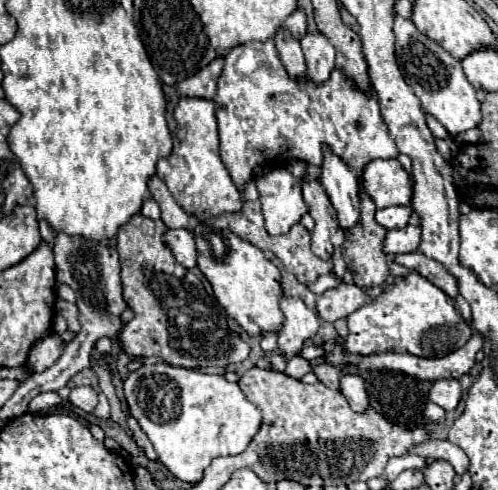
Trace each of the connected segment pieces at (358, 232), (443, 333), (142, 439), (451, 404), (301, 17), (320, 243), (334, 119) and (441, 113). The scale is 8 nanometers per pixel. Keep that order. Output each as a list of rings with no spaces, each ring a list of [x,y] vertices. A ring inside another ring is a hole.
[[[360,193],[360,209],[362,209],[360,223],[346,233],[346,241],[342,245],[342,255],[344,255],[344,261],[346,261],[348,269],[354,275],[354,283],[358,287],[362,287],[362,289],[366,289],[366,287],[380,287],[386,281],[386,277],[388,277],[386,253],[384,253],[386,229],[374,221],[376,207],[370,201],[370,197],[364,195],[364,193]]]
[[[408,273],[396,279],[396,283],[382,291],[370,305],[360,307],[348,317],[350,335],[346,347],[352,353],[370,355],[382,351],[410,353],[418,357],[444,357],[462,347],[472,335],[472,329],[462,319],[454,301],[420,273]]]
[[[128,417],[128,427],[130,427],[130,431],[132,431],[134,439],[136,439],[136,445],[146,453],[146,457],[148,457],[152,463],[158,463],[158,455],[154,453],[154,447],[150,445],[148,437],[142,433],[142,429],[140,429],[140,425],[136,423],[134,417]]]
[[[438,379],[438,381],[434,381],[430,395],[428,395],[430,401],[434,401],[436,405],[440,405],[446,411],[456,409],[460,397],[462,397],[462,391],[460,391],[458,379]]]
[[[296,9],[290,17],[286,17],[284,25],[288,27],[288,31],[296,39],[302,39],[306,35],[306,27],[308,27],[308,23],[306,23],[306,11],[304,9]]]
[[[302,181],[302,193],[306,205],[310,207],[310,215],[316,221],[316,227],[312,231],[312,253],[322,257],[324,261],[330,261],[332,259],[330,237],[338,231],[336,211],[318,181],[310,181],[310,183]]]
[[[272,39],[238,45],[226,55],[214,103],[220,155],[240,191],[244,191],[244,185],[256,177],[256,167],[286,167],[294,159],[322,165],[324,147],[338,153],[338,157],[358,173],[374,159],[398,157],[398,149],[380,115],[378,95],[372,87],[366,91],[358,89],[342,69],[334,69],[330,79],[322,85],[312,79],[304,81],[290,77]],[[246,47],[256,51],[258,65],[256,71],[250,69],[242,73],[236,63]]]
[[[394,17],[394,35],[398,67],[404,73],[404,81],[420,99],[422,109],[426,113],[432,113],[448,129],[450,135],[474,129],[482,119],[480,101],[476,97],[476,89],[470,85],[470,81],[466,81],[460,61],[450,57],[450,53],[446,53],[438,43],[422,35],[410,19]]]

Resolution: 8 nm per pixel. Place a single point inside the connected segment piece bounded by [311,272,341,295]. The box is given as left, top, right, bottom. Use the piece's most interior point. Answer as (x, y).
(328, 281)

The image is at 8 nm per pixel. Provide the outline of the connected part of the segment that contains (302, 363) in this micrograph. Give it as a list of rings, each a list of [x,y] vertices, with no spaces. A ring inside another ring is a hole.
[[[294,357],[294,359],[290,359],[288,365],[286,365],[286,373],[288,373],[290,377],[294,377],[294,379],[302,379],[308,371],[312,371],[312,365],[310,365],[310,361],[306,361],[306,359],[302,359],[302,357]]]

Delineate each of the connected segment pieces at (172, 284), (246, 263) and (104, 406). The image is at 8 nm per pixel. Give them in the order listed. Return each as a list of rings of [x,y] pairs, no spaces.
[[[134,215],[126,225],[118,229],[116,249],[122,265],[124,301],[134,311],[134,319],[128,321],[116,335],[118,347],[124,353],[130,353],[130,357],[160,357],[166,363],[184,369],[210,367],[210,365],[228,367],[244,361],[250,353],[250,345],[242,341],[240,335],[228,327],[224,311],[216,307],[214,301],[208,297],[202,281],[192,271],[176,263],[172,253],[162,243],[162,231],[166,231],[166,225],[162,221],[152,221],[142,215]]]
[[[228,229],[192,231],[198,249],[198,269],[210,281],[212,291],[224,311],[238,321],[248,335],[262,335],[264,331],[278,331],[284,317],[278,307],[282,297],[280,271],[268,261],[258,247],[242,241]]]
[[[103,393],[98,395],[98,403],[92,414],[103,419],[108,419],[110,417],[109,401]]]

